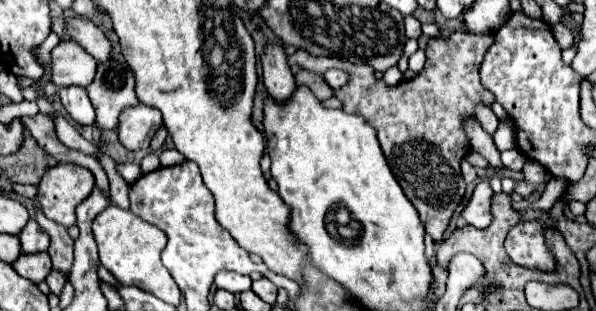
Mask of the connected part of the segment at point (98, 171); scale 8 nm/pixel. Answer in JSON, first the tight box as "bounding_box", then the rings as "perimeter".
{"bounding_box":[21,114,109,190],"perimeter":[[[43,114],[21,116],[21,122],[31,132],[31,136],[37,140],[37,144],[49,156],[53,156],[57,162],[71,162],[71,164],[81,164],[81,166],[89,168],[93,172],[93,176],[95,176],[97,186],[101,190],[109,190],[109,184],[107,184],[109,180],[107,180],[107,174],[101,168],[101,164],[95,158],[91,158],[91,156],[87,156],[87,154],[79,152],[79,150],[71,150],[65,144],[61,144],[59,138],[53,132],[53,122],[47,116],[43,116]]]}

